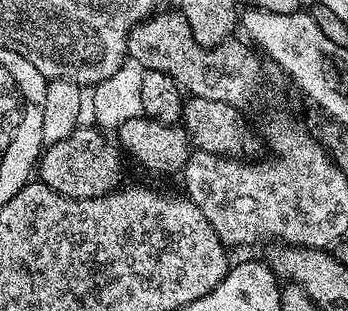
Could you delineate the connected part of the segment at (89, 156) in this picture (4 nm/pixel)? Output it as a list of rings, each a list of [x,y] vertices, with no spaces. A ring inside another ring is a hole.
[[[78,127],[68,138],[47,145],[36,167],[41,185],[70,199],[96,199],[119,189],[124,180],[121,153],[105,137],[107,135],[95,127]]]

